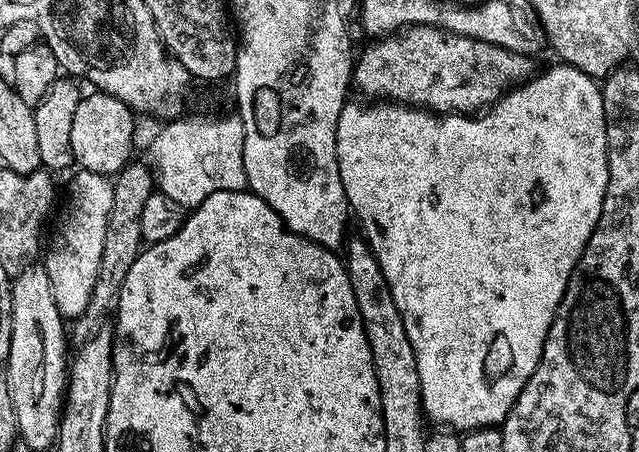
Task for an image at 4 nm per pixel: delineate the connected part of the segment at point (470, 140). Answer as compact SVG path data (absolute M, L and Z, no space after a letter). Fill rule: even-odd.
M557 62L554 65L554 68L549 68L546 72L538 71L525 83L510 88L480 114L438 114L424 108L392 102L349 102L341 111L342 121L353 120L353 168L346 167L341 174L348 207L352 215L354 212L361 219L364 239L368 240L369 249L375 254L387 278L387 286L403 318L403 330L407 330L407 338L415 350L422 413L437 423L434 425L449 430L466 433L475 428L504 424L515 398L523 390L525 380L531 378L533 365L539 362L550 319L556 314L577 260L599 222L609 177L601 84L594 77L583 74L583 70L572 68L570 64Z

